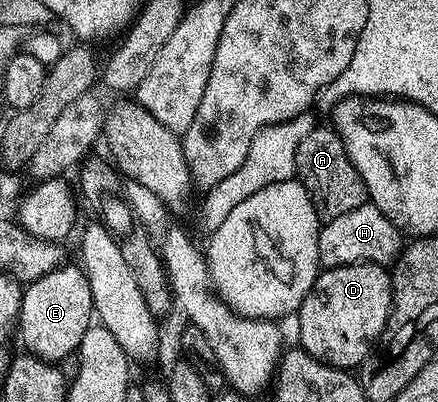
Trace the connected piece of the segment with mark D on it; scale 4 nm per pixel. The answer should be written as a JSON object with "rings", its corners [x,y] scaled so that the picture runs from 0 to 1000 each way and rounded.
{"rings":[[[774,657],[767,667],[740,667],[712,704],[712,716],[694,734],[685,754],[683,863],[705,886],[733,896],[740,905],[760,905],[765,915],[813,920],[813,913],[840,886],[849,853],[874,838],[886,786],[895,776],[895,682],[872,657]]]}

